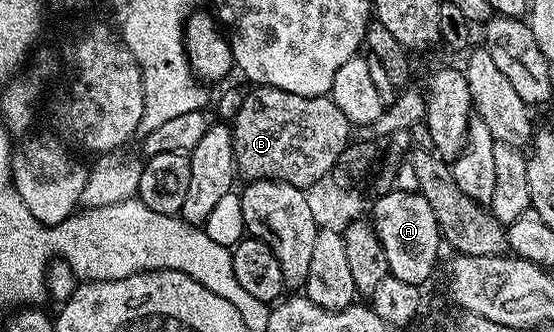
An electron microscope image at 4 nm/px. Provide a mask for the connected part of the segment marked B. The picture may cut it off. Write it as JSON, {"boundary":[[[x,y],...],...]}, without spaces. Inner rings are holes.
{"boundary":[[[260,85],[249,90],[244,92],[242,105],[231,119],[237,175],[243,177],[242,180],[274,179],[304,189],[334,170],[336,159],[346,154],[351,125],[333,98],[329,95],[299,97],[299,93]]]}

